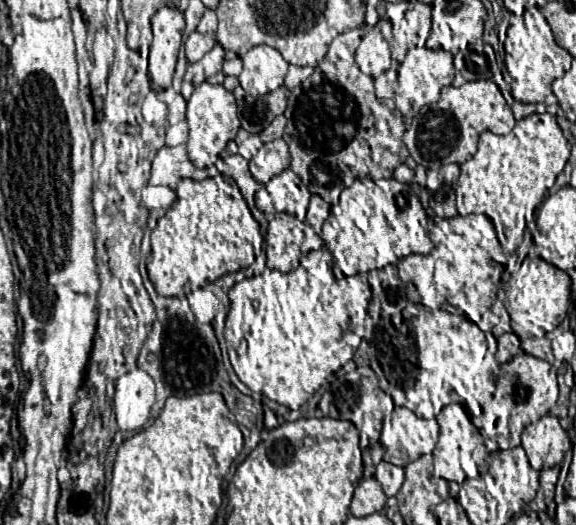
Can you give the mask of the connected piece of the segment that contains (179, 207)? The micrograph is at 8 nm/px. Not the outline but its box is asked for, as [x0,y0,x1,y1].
[147,174,264,310]

